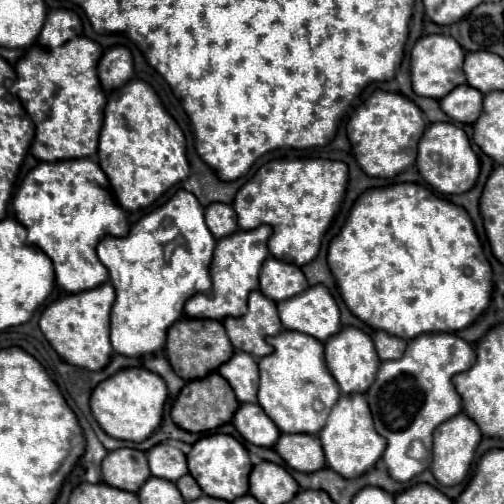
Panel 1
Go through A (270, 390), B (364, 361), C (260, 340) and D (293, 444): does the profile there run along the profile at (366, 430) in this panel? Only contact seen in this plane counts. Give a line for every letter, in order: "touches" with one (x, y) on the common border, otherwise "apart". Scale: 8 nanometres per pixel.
A: touches (329, 413)
B: touches (354, 392)
C: apart
D: touches (322, 450)

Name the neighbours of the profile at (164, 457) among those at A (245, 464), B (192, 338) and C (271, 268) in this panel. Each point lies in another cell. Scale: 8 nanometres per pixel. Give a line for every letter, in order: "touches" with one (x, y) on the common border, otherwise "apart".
A: touches (186, 463)
B: apart
C: apart

